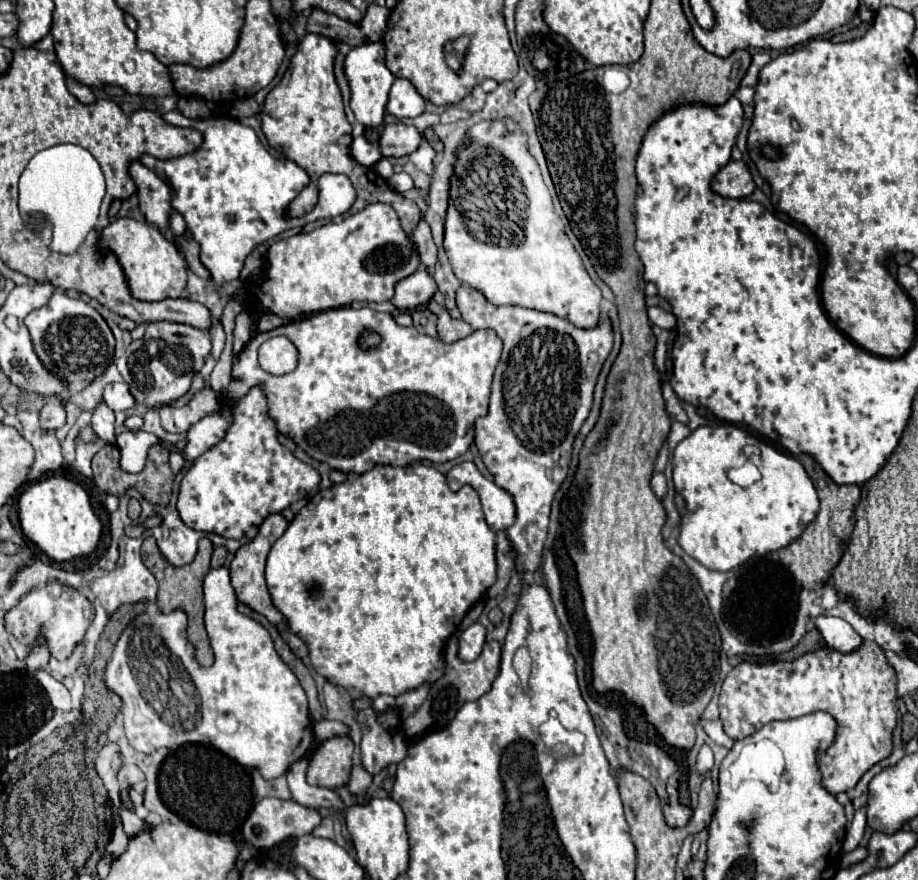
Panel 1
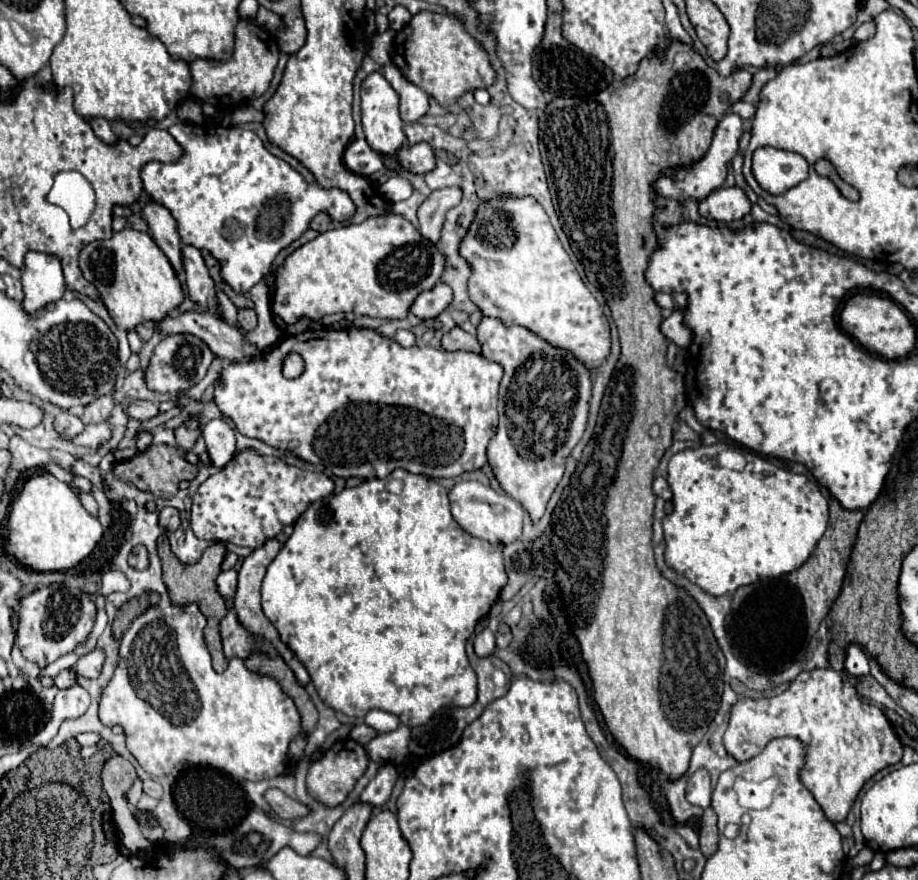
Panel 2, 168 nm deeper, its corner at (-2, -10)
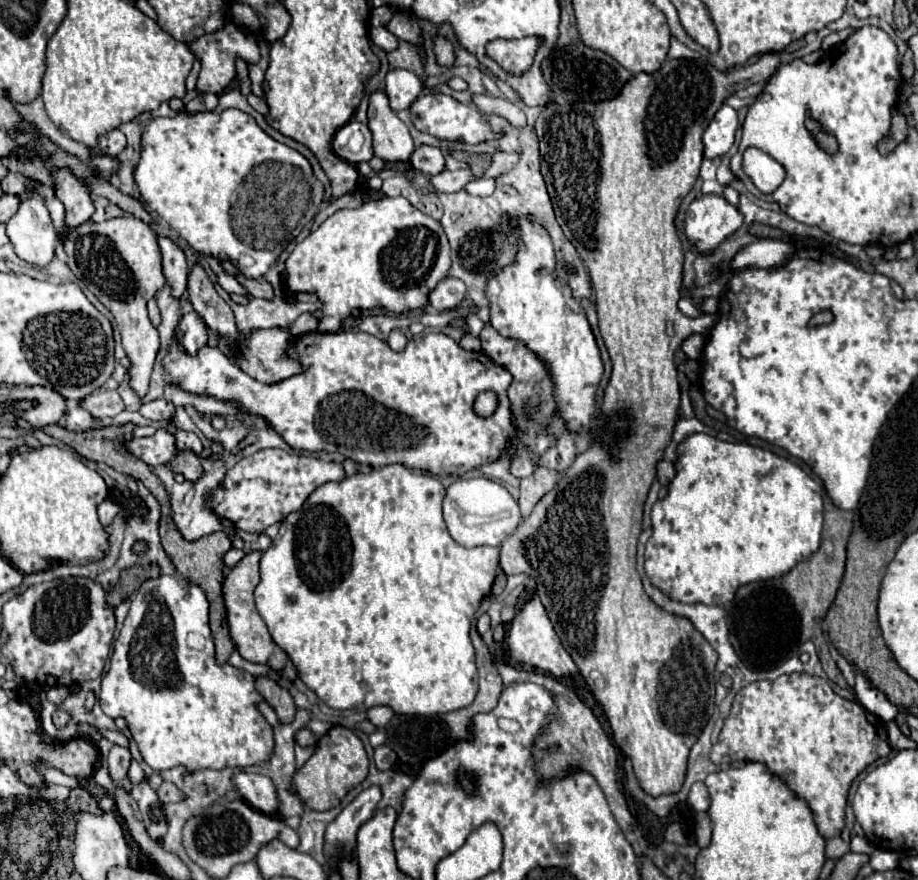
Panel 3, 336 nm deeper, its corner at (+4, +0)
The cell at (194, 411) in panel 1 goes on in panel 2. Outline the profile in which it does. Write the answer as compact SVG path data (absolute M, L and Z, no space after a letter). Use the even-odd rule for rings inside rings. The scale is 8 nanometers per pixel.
M191 417L175 431L176 445L151 445L147 451L139 453L137 457L129 461L121 461L113 467L113 473L119 479L125 479L129 483L135 483L143 491L151 491L157 497L169 499L179 490L179 483L183 480L191 481L197 477L197 465L191 465L185 459L185 453L195 445L199 437L199 423L195 417Z

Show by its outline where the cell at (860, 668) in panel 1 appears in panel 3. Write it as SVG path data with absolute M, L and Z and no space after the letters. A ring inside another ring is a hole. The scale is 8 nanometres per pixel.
M807 673L781 675L773 681L755 681L743 687L731 705L731 713L719 733L719 741L711 749L713 763L761 761L777 773L799 797L803 797L815 817L819 833L829 839L841 833L845 825L847 793L853 779L875 759L891 753L887 727L879 717L869 713L855 701L839 697L825 679Z

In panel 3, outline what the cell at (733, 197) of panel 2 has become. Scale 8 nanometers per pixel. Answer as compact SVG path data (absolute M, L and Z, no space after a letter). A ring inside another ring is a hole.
M709 193L687 207L685 235L701 253L713 251L725 237L743 225L741 211L723 195Z

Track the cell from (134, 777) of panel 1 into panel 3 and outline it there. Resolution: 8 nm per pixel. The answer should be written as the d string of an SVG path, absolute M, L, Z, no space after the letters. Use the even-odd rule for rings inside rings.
M167 781L161 783L161 787L157 789L157 795L159 795L161 803L169 803L169 801L179 801L181 799L181 791L173 783L167 783Z

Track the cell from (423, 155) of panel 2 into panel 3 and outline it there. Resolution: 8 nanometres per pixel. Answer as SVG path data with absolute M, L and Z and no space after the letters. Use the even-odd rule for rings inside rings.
M421 145L413 151L411 155L411 165L421 171L423 175L437 175L443 171L445 167L445 159L443 159L443 153L441 149L437 147L431 147L431 145Z

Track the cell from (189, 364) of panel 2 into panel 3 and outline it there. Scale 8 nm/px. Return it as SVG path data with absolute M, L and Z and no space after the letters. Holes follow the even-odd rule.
M187 313L181 317L175 329L175 339L181 341L181 347L185 349L185 353L197 353L197 349L207 345L209 331L197 313Z

